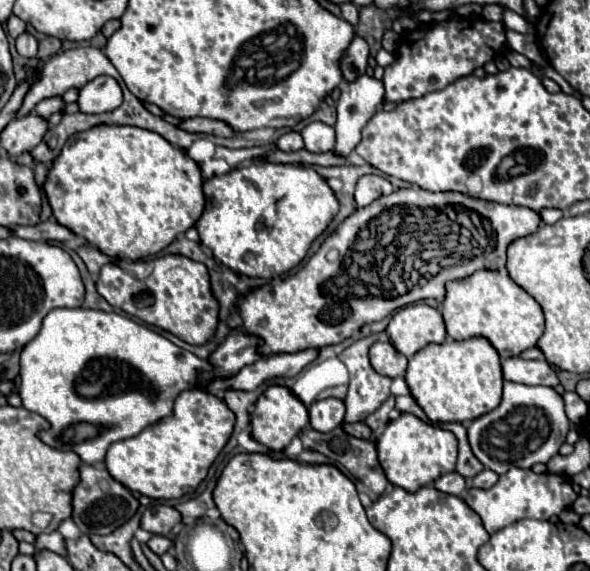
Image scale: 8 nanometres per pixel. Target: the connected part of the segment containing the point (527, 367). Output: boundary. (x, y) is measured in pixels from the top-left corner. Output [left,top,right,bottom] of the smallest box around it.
[502,357,560,387]

